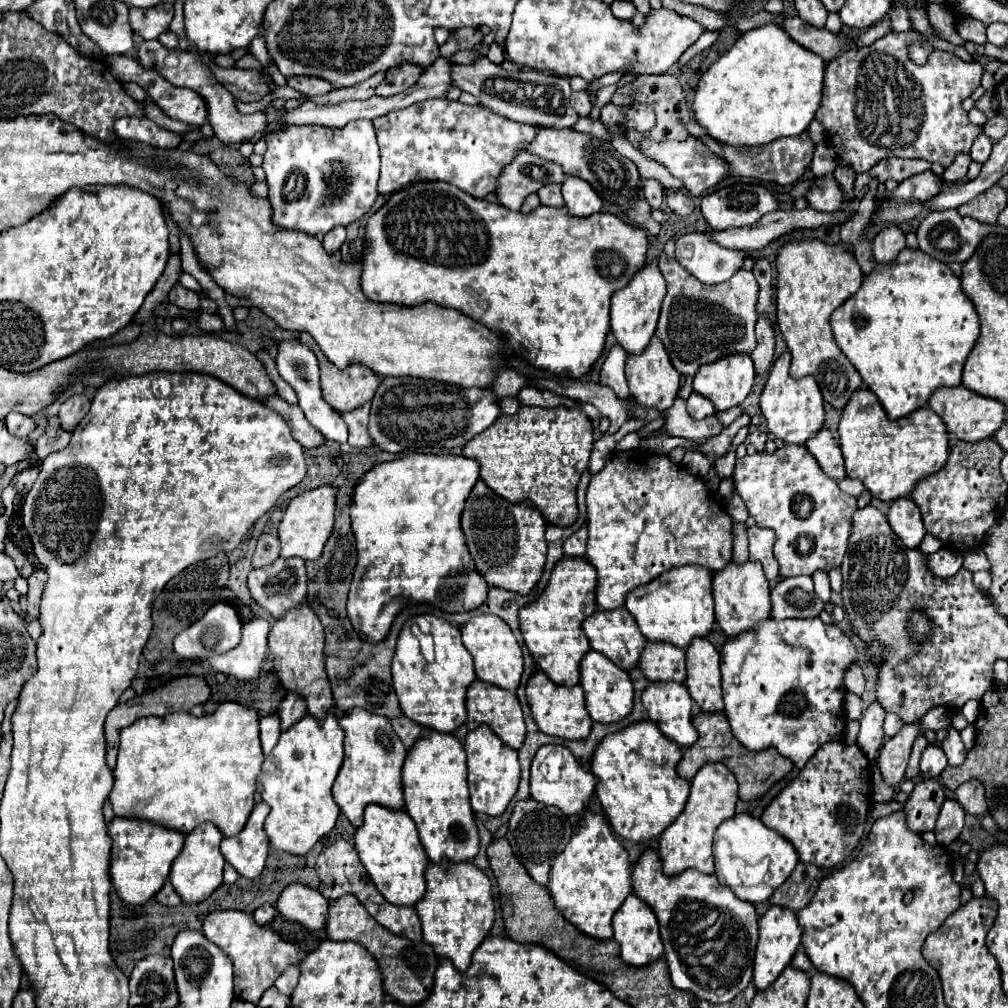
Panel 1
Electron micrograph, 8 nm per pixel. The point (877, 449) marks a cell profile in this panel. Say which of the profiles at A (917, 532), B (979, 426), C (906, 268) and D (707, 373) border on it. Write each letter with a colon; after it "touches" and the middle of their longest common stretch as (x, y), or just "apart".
A: touches (899, 497)
B: touches (940, 417)
C: touches (884, 408)
D: apart

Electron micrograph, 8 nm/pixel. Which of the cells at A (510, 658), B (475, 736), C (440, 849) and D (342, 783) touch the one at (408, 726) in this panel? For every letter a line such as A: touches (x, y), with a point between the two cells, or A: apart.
A: apart
B: apart
C: touches (415, 743)
D: touches (397, 735)

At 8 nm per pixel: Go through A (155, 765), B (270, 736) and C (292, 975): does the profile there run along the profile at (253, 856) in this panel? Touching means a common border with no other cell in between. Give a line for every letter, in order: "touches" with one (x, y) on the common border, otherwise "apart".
A: touches (243, 825)
B: apart
C: apart

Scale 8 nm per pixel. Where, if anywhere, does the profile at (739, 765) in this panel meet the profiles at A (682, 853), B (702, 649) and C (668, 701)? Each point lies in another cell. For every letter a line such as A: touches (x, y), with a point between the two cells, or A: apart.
A: touches (728, 769)
B: touches (712, 711)
C: touches (697, 734)

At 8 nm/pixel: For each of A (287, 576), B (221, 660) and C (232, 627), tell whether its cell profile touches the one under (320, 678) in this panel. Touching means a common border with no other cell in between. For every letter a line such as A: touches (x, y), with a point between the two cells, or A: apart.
A: touches (290, 609)
B: touches (267, 638)
C: apart

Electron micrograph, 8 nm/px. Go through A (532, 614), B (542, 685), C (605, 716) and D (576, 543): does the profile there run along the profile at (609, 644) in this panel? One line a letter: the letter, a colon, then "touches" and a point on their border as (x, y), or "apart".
A: touches (584, 630)
B: apart
C: touches (610, 659)
D: apart

